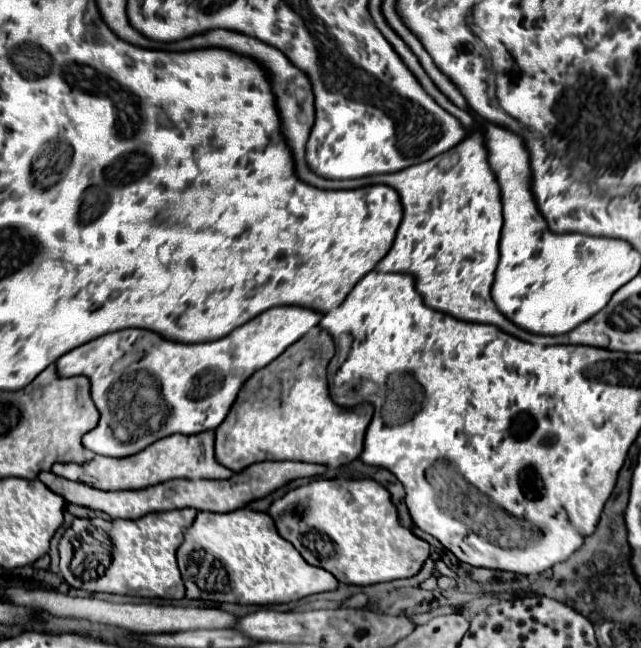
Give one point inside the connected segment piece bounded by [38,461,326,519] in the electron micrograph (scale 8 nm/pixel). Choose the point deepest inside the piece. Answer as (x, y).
(256, 481)

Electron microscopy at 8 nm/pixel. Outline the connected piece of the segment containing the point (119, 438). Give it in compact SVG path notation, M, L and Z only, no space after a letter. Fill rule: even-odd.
M282 305L264 311L262 315L254 317L246 325L234 329L230 335L212 341L212 343L176 343L170 339L160 337L156 331L150 329L122 329L110 335L102 335L90 343L84 343L66 355L60 357L60 373L62 377L86 375L92 381L92 399L100 411L100 423L96 429L84 435L82 443L86 449L94 451L96 455L106 457L126 457L134 455L154 441L182 433L182 435L196 435L208 429L216 429L222 419L226 417L230 405L234 403L242 383L258 369L266 367L278 355L282 355L294 341L302 339L312 327L320 323L322 315L298 307L298 305Z

